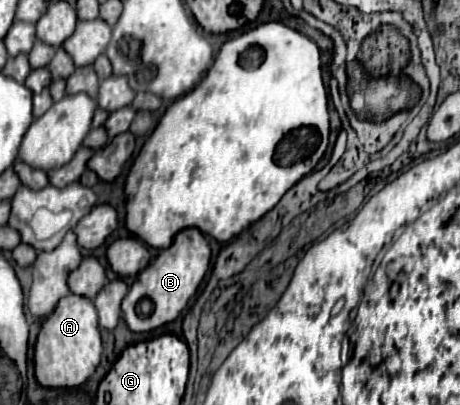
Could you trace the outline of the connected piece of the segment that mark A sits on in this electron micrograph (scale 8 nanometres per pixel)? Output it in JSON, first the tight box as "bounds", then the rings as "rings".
{"bounds":[34,294,102,388],"rings":[[[76,294],[64,296],[56,310],[42,324],[34,350],[36,378],[46,388],[72,388],[84,384],[100,364],[102,340],[98,332],[96,308],[88,298]]]}

